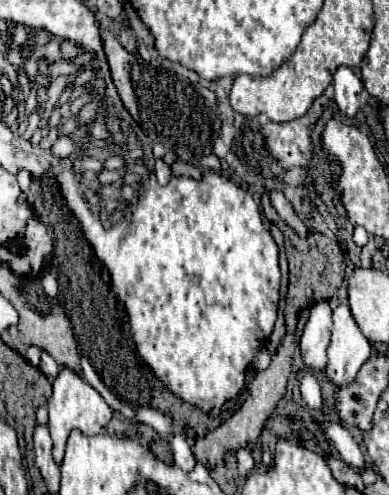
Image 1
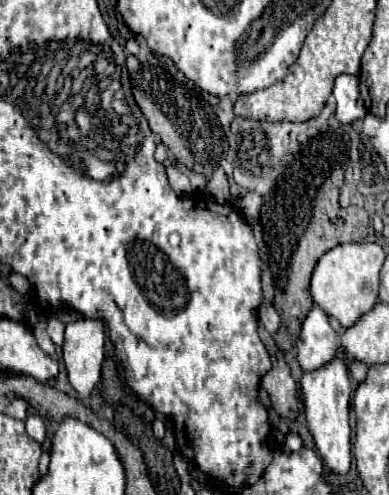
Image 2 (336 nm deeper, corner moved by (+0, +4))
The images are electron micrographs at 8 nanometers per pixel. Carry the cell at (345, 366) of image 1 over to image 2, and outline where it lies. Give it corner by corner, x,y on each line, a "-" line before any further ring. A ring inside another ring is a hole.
334,357
318,371
302,373
302,399
306,411
306,423
314,437
316,451
324,463
324,469
334,475
346,475
350,471
350,377
342,357

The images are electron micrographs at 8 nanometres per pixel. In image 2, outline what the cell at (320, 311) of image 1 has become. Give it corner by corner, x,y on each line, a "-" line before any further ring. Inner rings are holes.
312,307
302,323
296,343
298,363
302,371
316,371
338,353
338,335
328,323
328,315
320,307

